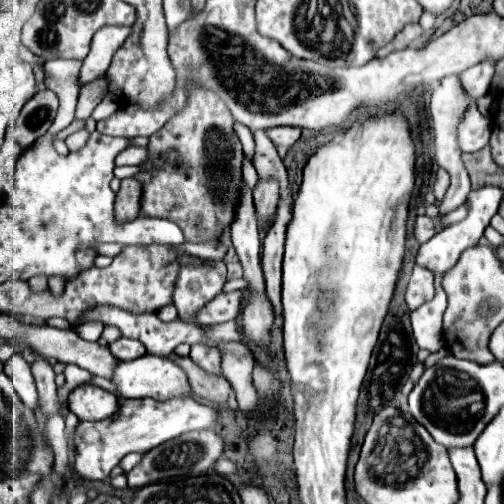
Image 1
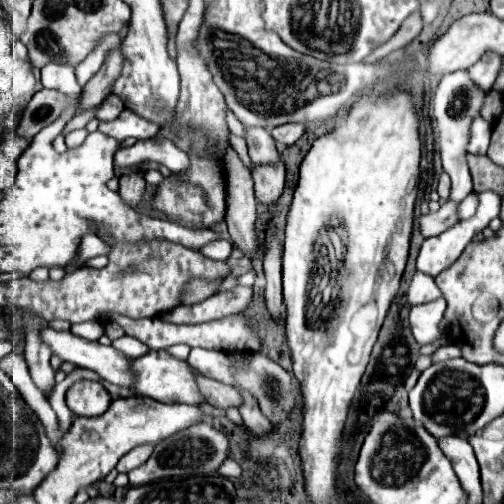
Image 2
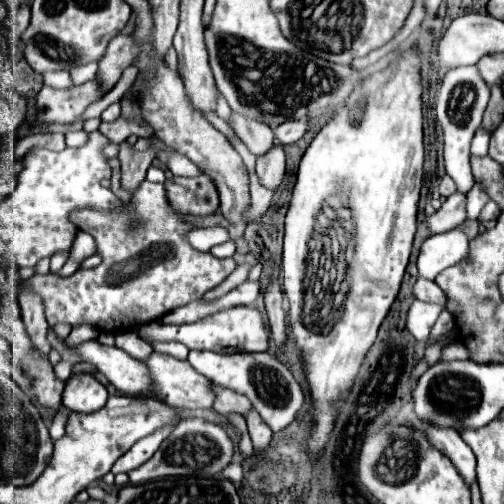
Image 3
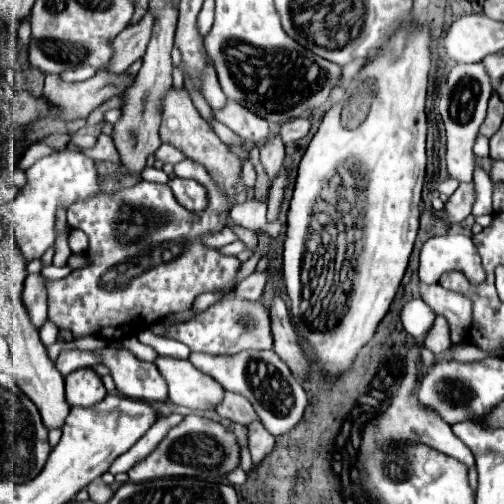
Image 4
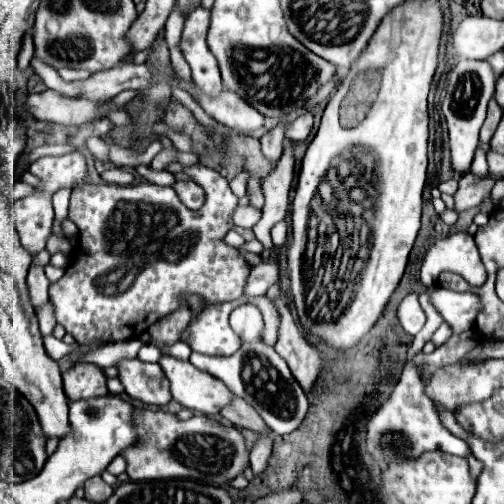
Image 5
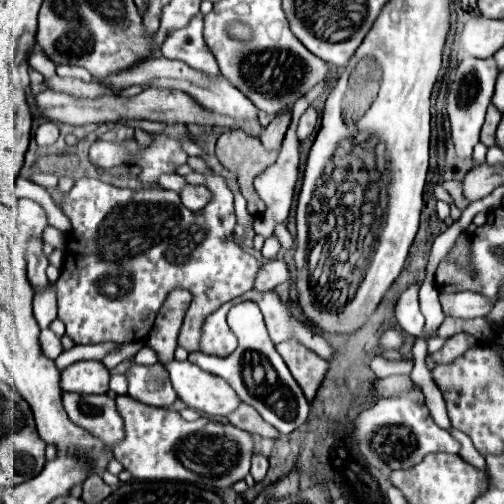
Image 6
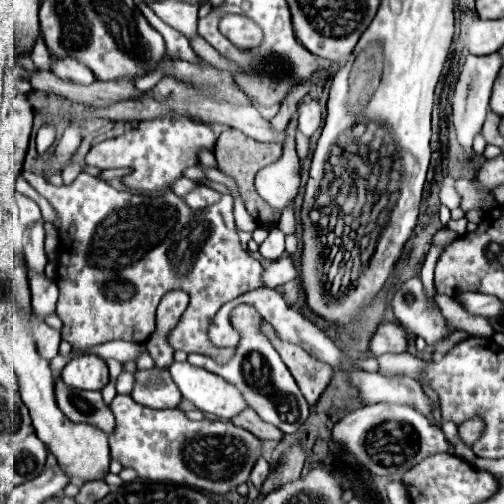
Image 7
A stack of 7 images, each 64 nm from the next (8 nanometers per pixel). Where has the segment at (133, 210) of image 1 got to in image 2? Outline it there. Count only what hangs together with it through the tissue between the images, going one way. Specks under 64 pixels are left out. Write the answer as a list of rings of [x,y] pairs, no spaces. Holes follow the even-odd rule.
[[[130,170],[126,174],[120,176],[120,196],[124,198],[126,204],[130,206],[140,206],[142,204],[142,196],[144,196],[144,188],[146,188],[146,182],[144,182],[144,170]]]

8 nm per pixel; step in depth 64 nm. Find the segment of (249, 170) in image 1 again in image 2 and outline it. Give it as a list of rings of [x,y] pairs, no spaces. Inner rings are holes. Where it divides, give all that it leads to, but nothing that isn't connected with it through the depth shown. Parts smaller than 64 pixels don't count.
[[[230,134],[228,136],[230,138],[230,144],[232,144],[232,148],[242,156],[242,162],[246,164],[246,168],[254,168],[254,164],[250,162],[250,156],[248,156],[248,150],[246,150],[246,142],[240,138],[240,136],[234,136],[234,134]]]

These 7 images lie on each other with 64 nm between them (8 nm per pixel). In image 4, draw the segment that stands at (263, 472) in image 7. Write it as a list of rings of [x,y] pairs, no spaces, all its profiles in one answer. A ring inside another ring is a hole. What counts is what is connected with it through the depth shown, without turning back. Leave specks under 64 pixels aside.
[[[262,422],[248,426],[248,440],[250,440],[250,454],[254,464],[260,464],[274,448],[274,436],[262,426]]]

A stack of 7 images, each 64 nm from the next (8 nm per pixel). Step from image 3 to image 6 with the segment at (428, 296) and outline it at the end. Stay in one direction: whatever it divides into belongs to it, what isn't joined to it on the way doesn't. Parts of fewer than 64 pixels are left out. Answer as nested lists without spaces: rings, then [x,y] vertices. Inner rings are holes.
[[[456,292],[456,294],[440,294],[440,304],[446,316],[478,318],[486,316],[492,310],[494,298],[486,298],[478,292]]]

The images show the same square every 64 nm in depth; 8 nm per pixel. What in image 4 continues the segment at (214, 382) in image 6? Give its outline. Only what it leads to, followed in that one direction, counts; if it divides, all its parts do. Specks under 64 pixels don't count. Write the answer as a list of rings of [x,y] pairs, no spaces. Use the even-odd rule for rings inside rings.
[[[158,356],[156,366],[168,382],[168,398],[192,410],[214,410],[224,400],[224,388],[208,374],[196,370],[190,360]]]

